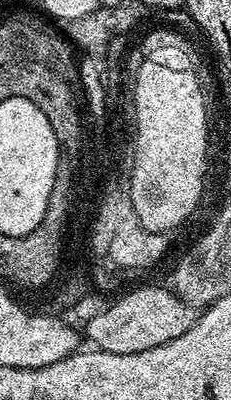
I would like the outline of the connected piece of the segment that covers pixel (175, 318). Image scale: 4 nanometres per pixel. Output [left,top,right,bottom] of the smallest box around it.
[86,285,194,355]

